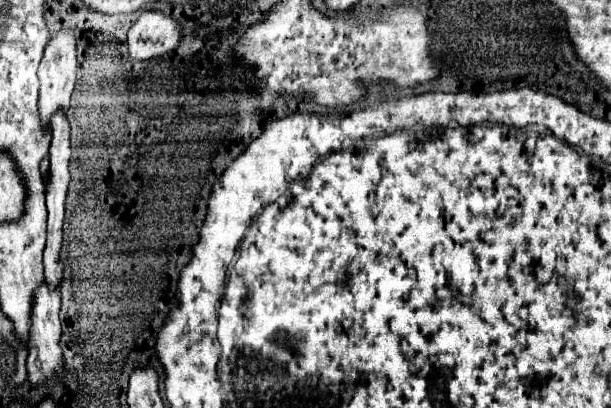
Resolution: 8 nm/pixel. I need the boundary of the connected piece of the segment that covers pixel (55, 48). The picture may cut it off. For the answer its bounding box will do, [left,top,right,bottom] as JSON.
[37,29,77,123]

